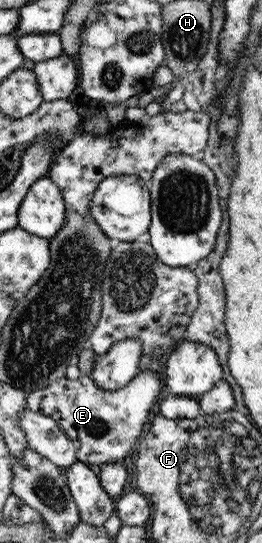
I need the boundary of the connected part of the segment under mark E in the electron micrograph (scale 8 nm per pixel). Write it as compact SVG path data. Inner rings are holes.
M143 364L128 385L118 390L100 388L92 375L83 374L76 380L64 377L44 389L30 392L26 405L34 413L42 413L56 421L58 428L73 441L79 461L100 466L122 459L134 447L162 389L164 383L160 375L152 371L150 365Z

